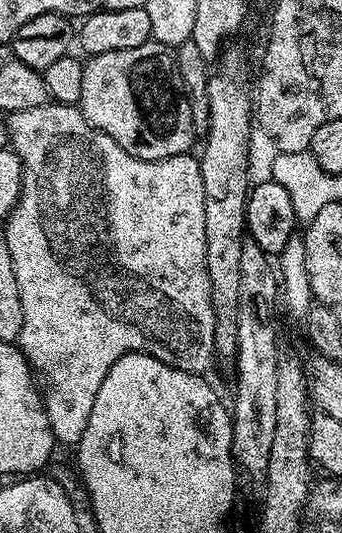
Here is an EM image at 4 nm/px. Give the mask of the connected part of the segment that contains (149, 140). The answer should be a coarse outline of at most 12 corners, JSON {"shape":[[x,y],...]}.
{"shape":[[175,49],[88,56],[77,108],[137,159],[197,140]]}

